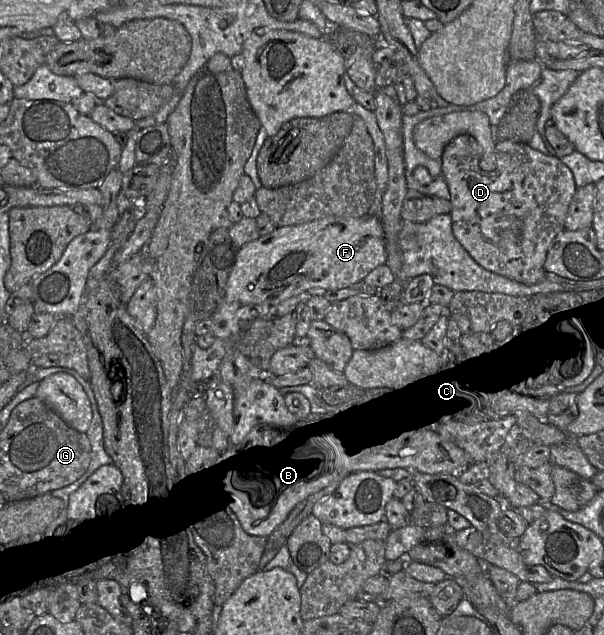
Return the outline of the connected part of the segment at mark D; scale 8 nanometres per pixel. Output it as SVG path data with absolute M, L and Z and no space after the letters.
M458 135L444 149L442 160L442 174L450 192L450 202L452 204L451 219L452 231L455 238L469 253L469 255L484 269L508 277L519 283L533 285L542 282L546 277L545 261L548 251L554 239L565 229L565 219L567 217L570 204L577 191L572 171L554 155L543 154L533 149L528 143L517 143L509 140L499 141L495 146L496 168L493 171L485 171L480 167L480 160L483 149L472 135Z

